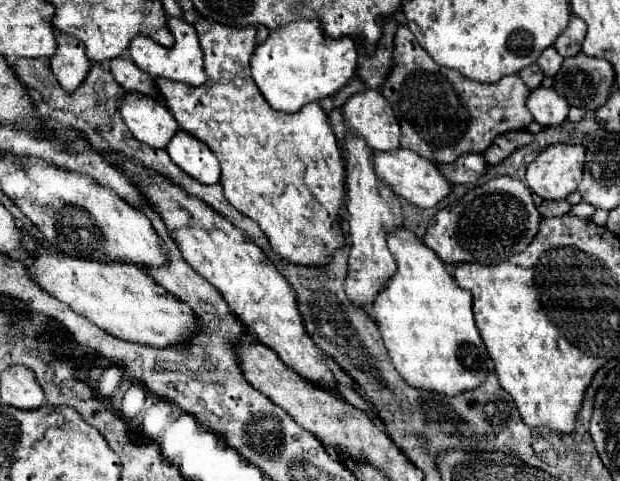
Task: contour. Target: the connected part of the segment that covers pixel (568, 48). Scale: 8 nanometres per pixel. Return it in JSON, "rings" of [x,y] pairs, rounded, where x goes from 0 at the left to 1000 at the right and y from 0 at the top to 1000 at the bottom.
{"rings":[[[921,33],[918,37],[918,54],[895,79],[895,104],[915,121],[915,116],[924,116],[927,108],[937,104],[937,87],[944,79],[944,46],[931,33]]]}

